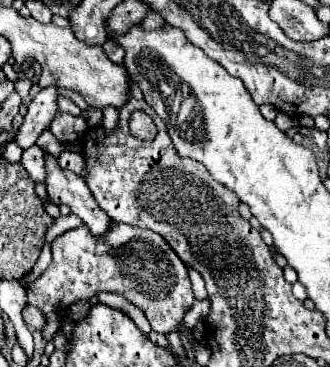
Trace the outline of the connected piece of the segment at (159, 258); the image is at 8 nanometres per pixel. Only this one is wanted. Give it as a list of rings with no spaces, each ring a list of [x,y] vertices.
[[[112,223],[104,237],[94,237],[88,233],[86,225],[56,237],[52,241],[52,263],[26,287],[26,301],[28,305],[36,305],[44,311],[48,325],[42,335],[50,341],[68,307],[74,301],[90,299],[100,291],[120,293],[126,297],[146,313],[152,329],[162,335],[176,329],[184,313],[194,303],[186,265],[172,251],[172,247],[158,233],[126,223]]]

